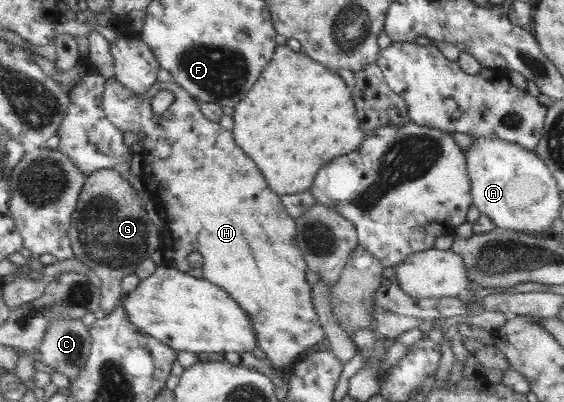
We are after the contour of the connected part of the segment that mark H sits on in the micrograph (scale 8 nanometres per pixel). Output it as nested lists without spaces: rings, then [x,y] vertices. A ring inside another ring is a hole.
[[[115,77],[109,78],[106,80],[102,105],[108,120],[112,120],[123,132],[133,132],[140,138],[137,148],[144,157],[143,176],[146,188],[156,202],[164,222],[164,264],[211,280],[230,292],[253,317],[261,349],[266,352],[278,373],[296,365],[300,361],[300,354],[306,354],[322,344],[328,338],[328,333],[321,323],[321,316],[314,302],[315,289],[308,282],[309,261],[298,244],[298,218],[288,212],[282,196],[270,188],[258,164],[236,144],[234,132],[210,120],[197,97],[175,80],[158,81],[148,92],[138,94],[126,88]],[[160,90],[172,91],[176,100],[165,114],[156,115],[152,100]],[[196,250],[205,258],[201,268],[191,268],[188,262],[188,256]]]

